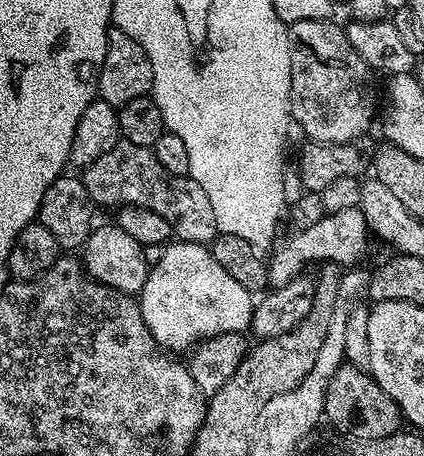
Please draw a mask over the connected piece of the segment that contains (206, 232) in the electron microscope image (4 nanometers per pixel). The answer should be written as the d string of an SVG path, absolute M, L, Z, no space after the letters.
M119 142L108 154L100 154L100 158L96 158L96 162L81 173L80 179L95 205L102 207L103 204L111 209L115 206L133 206L152 210L168 222L171 233L179 241L206 246L219 235L216 214L212 214L208 194L204 194L195 180L168 174L149 148Z

